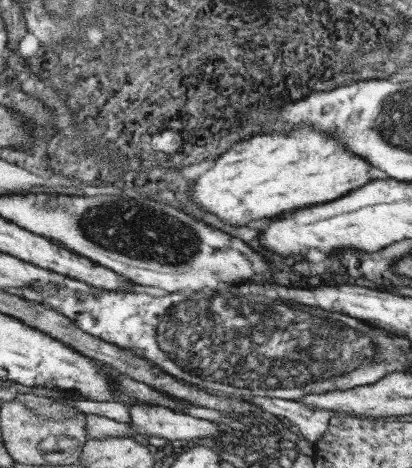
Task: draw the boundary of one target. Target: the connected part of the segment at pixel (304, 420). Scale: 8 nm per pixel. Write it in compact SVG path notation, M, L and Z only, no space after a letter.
M254 397L250 402L263 412L272 413L284 420L289 419L299 427L304 438L313 444L320 441L321 436L328 430L331 417L334 415L333 411L309 410L294 400Z

